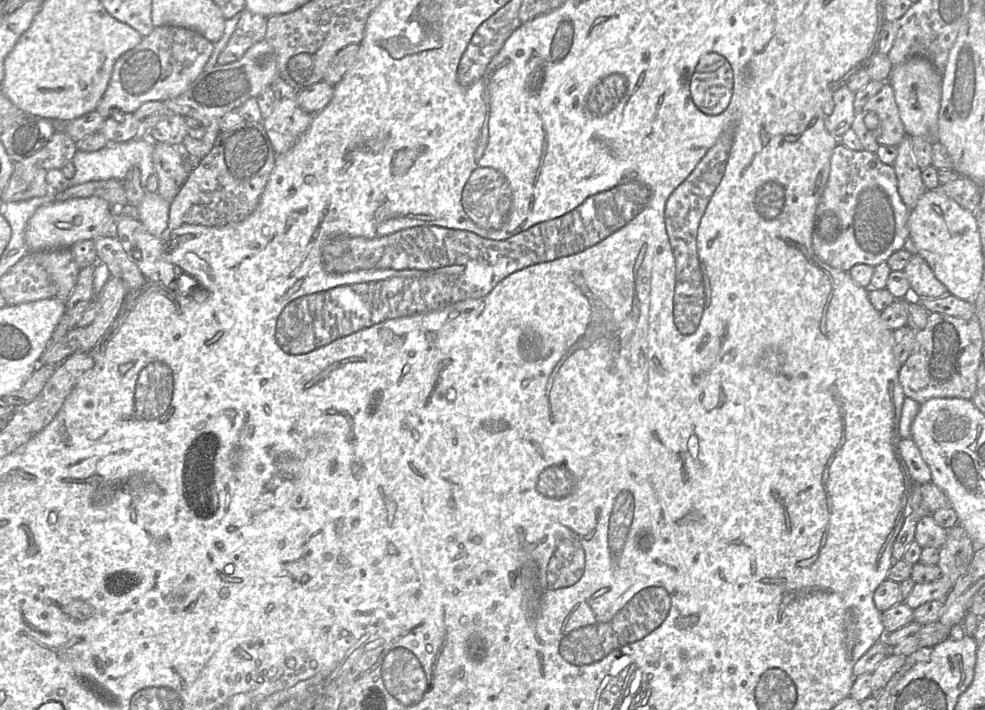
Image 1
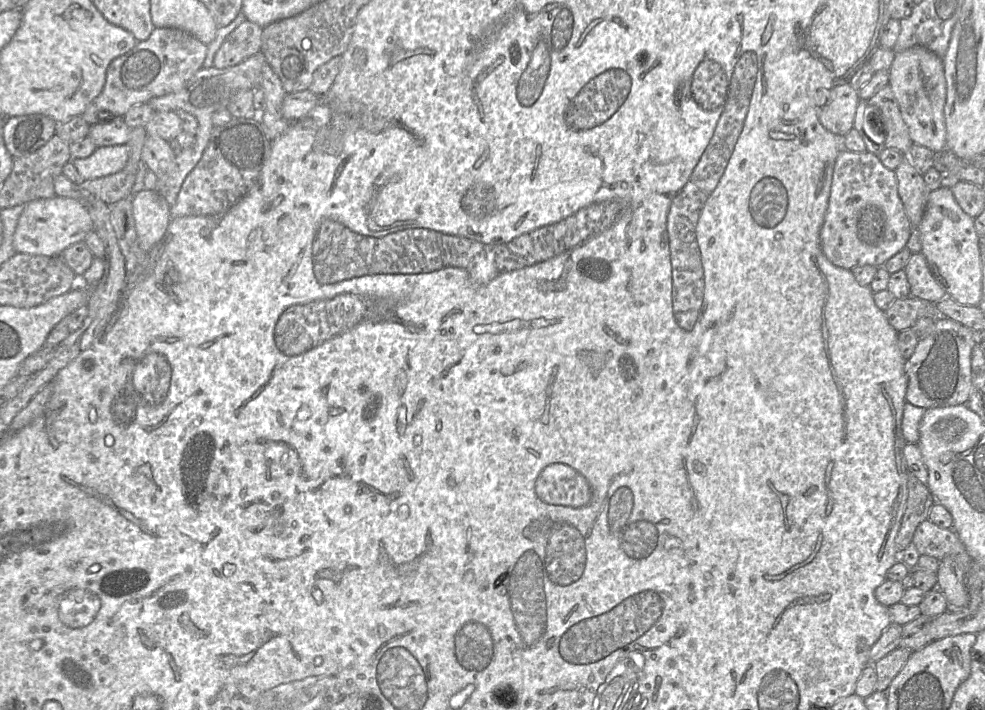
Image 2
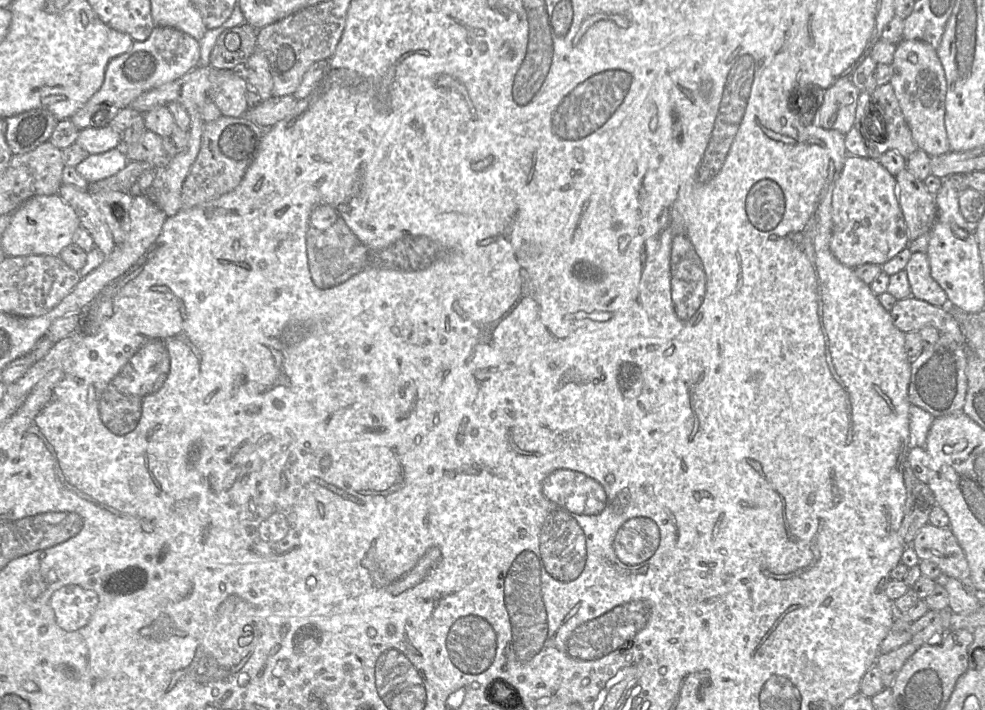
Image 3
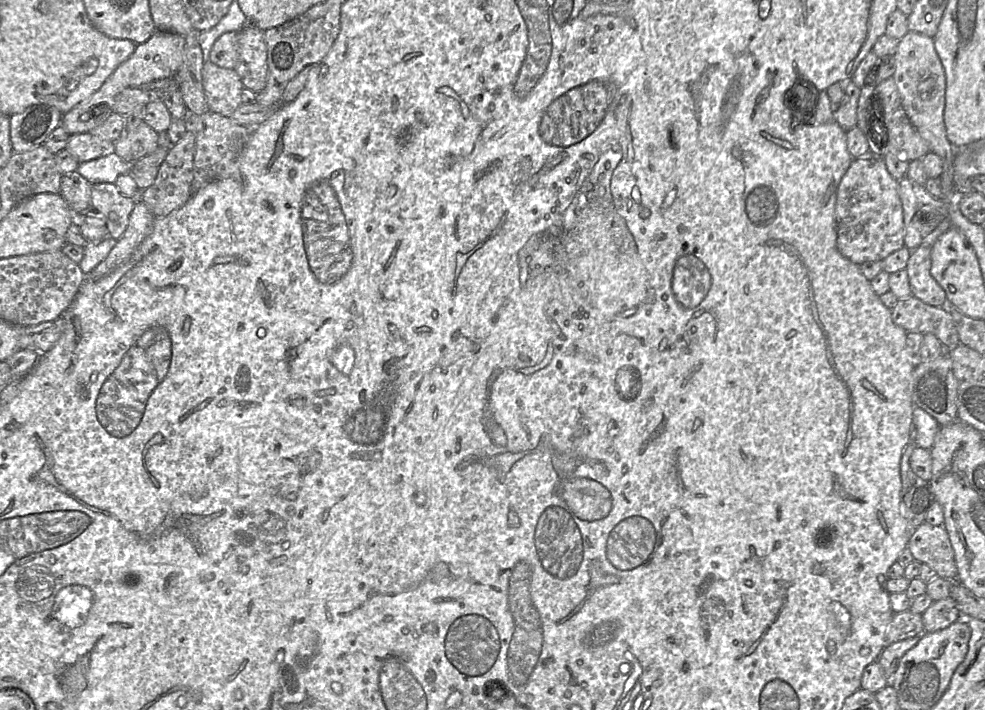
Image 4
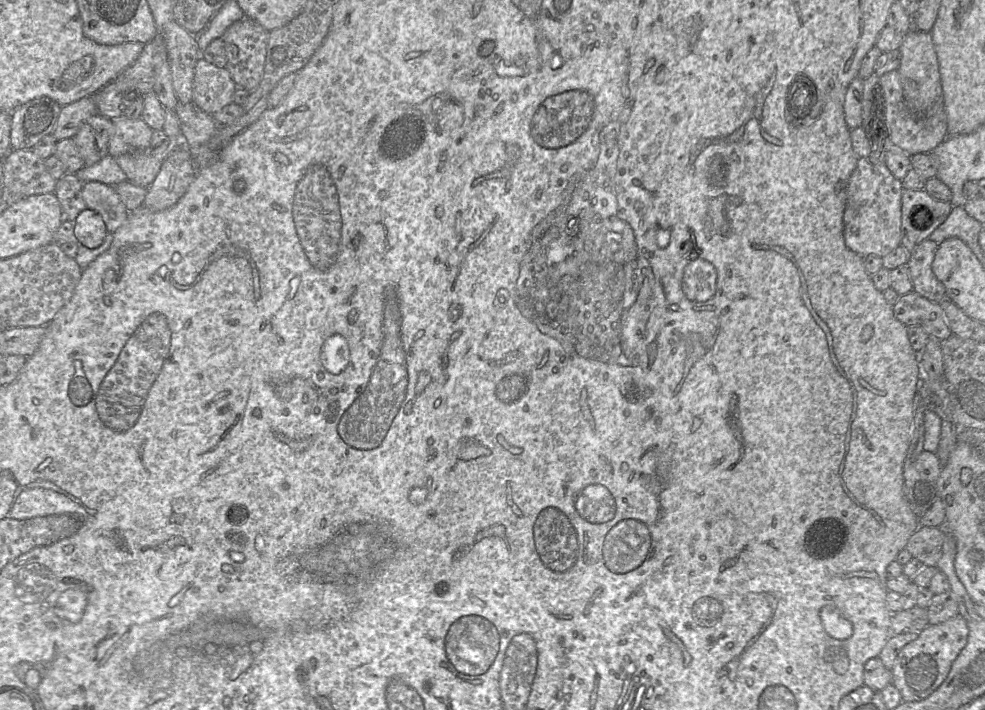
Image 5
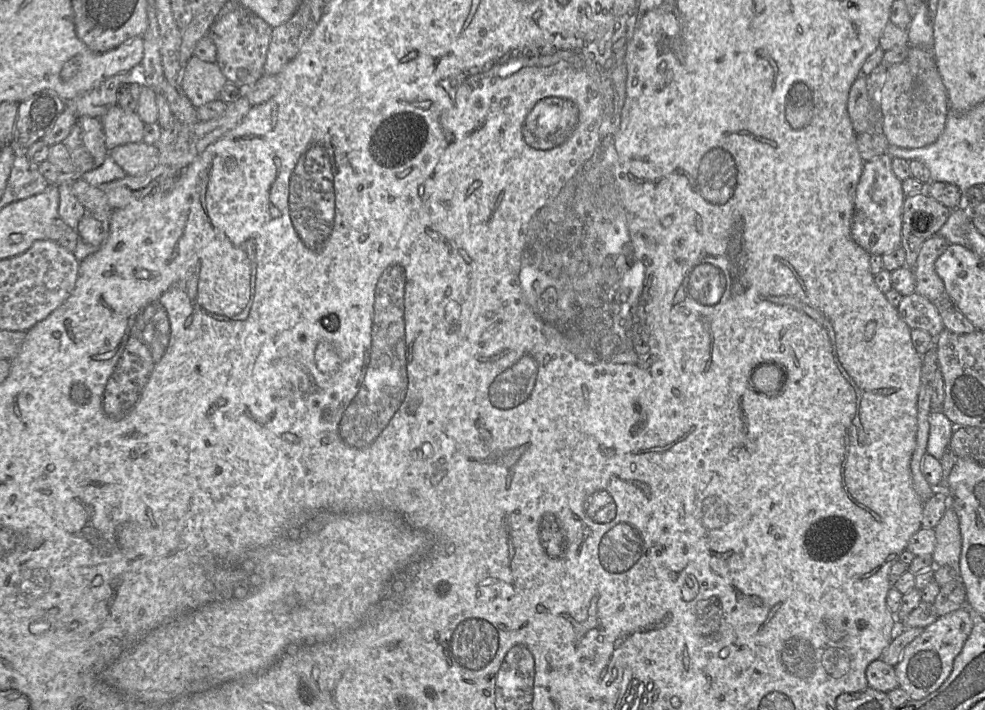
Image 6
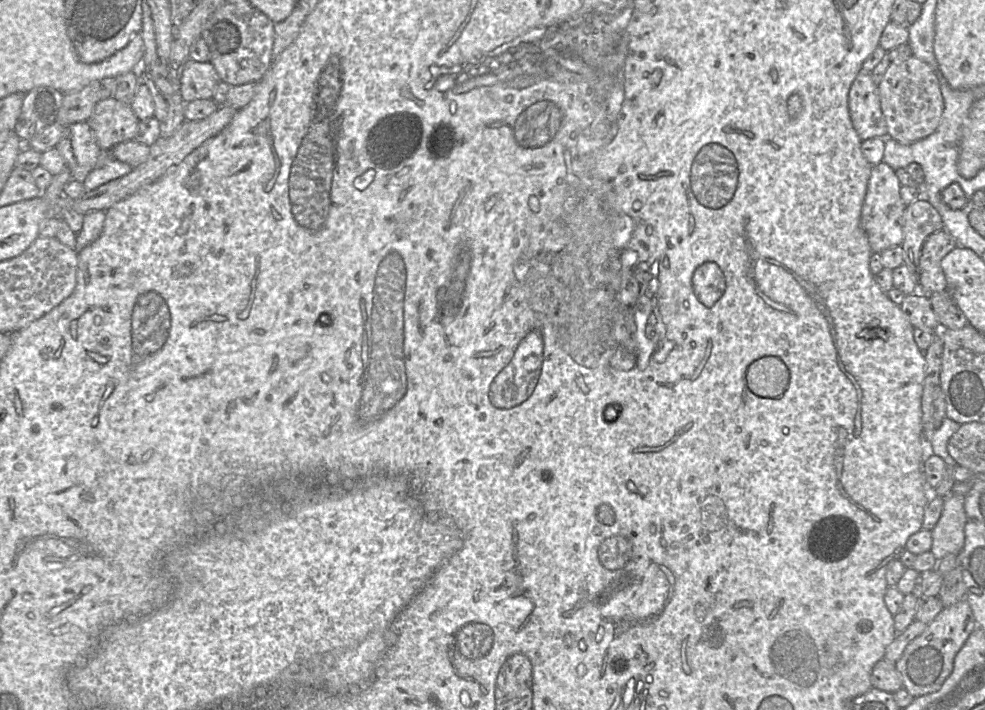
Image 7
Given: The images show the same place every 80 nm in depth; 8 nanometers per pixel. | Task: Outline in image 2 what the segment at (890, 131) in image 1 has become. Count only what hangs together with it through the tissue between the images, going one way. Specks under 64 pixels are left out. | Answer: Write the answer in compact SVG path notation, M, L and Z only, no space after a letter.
M889 85L879 90L867 101L867 105L879 109L878 123L875 123L878 132L885 134L886 148L894 148L902 154L909 153L913 144L907 125L905 124L898 103Z

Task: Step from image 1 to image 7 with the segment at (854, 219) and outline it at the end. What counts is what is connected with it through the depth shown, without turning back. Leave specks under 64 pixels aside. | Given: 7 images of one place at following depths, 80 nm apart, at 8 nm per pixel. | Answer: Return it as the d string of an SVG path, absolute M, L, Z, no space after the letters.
M881 162L872 166L860 221L873 253L901 246L903 242L903 216L906 205L900 196L901 186L895 171L888 164Z

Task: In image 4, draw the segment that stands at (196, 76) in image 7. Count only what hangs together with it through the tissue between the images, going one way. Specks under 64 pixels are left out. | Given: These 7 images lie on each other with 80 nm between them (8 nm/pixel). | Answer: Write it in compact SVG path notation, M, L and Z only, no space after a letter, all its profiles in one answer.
M206 61L202 67L202 84L211 112L229 117L242 104L244 86L234 69L221 68Z

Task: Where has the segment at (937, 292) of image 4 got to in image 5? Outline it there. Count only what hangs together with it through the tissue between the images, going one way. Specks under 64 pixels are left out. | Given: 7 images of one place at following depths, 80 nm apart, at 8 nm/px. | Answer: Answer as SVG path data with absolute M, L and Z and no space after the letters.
M924 240L910 254L906 266L909 269L913 291L933 303L940 304L947 298L944 285L932 271L938 245L932 240Z

